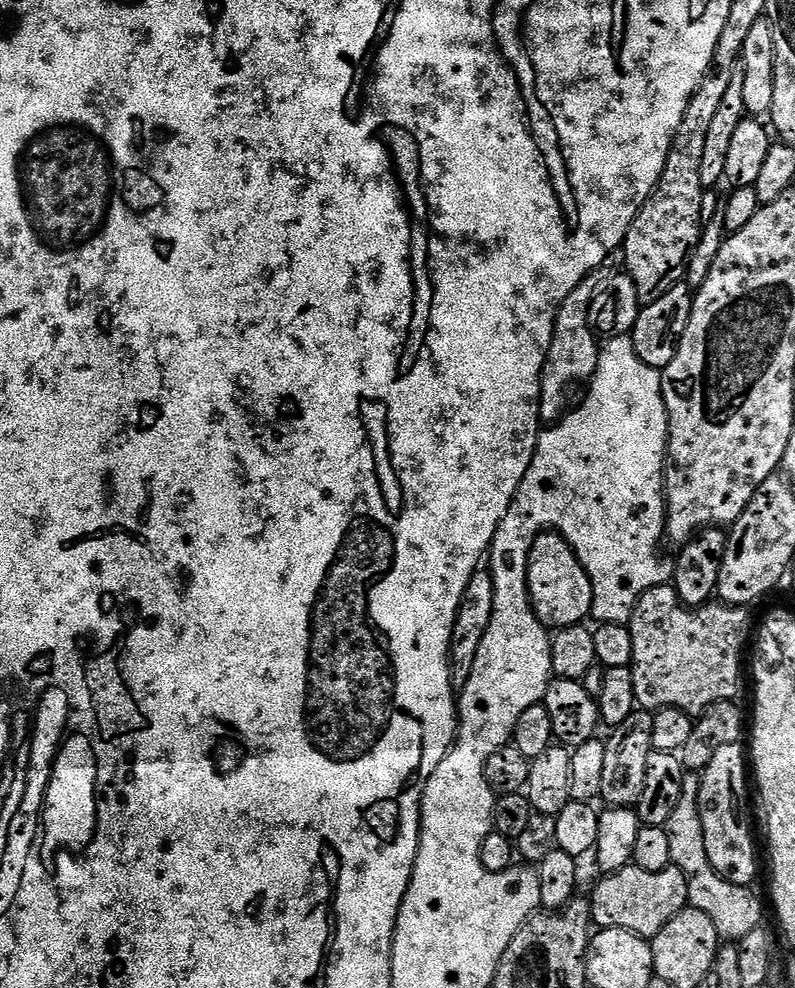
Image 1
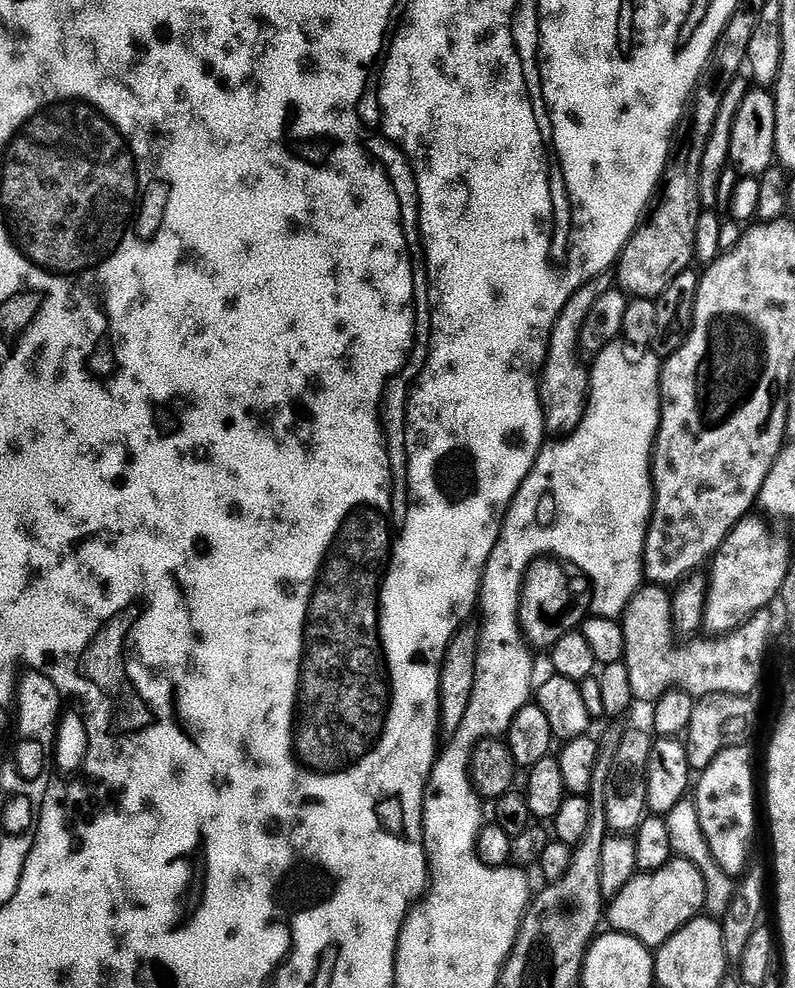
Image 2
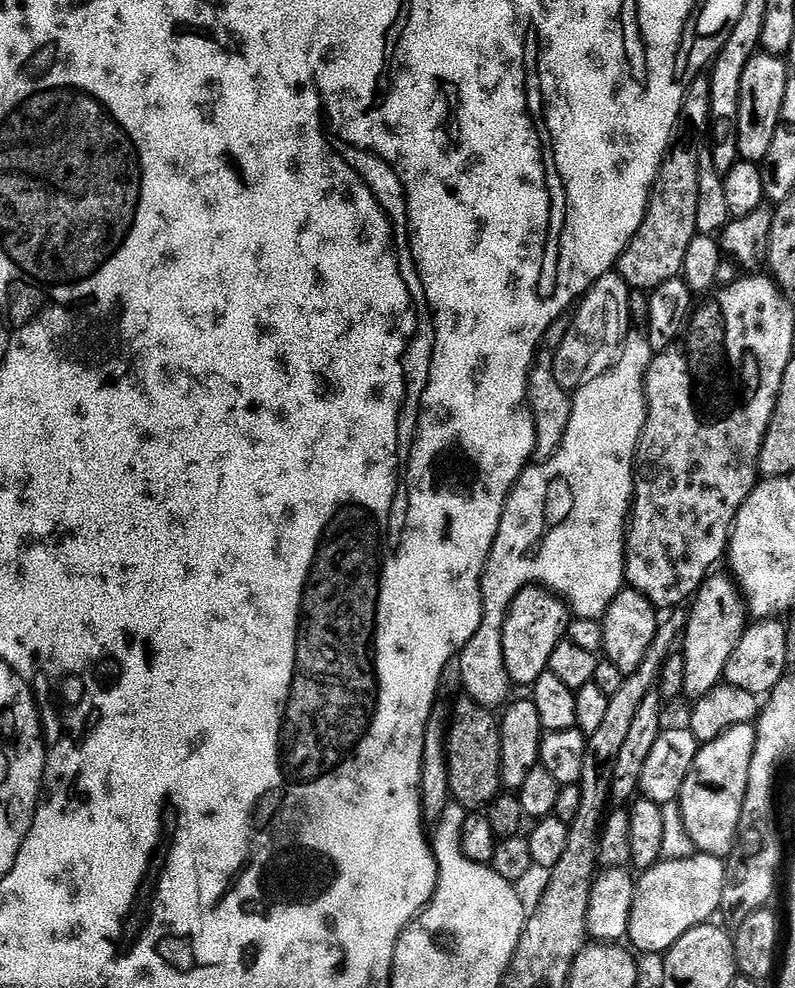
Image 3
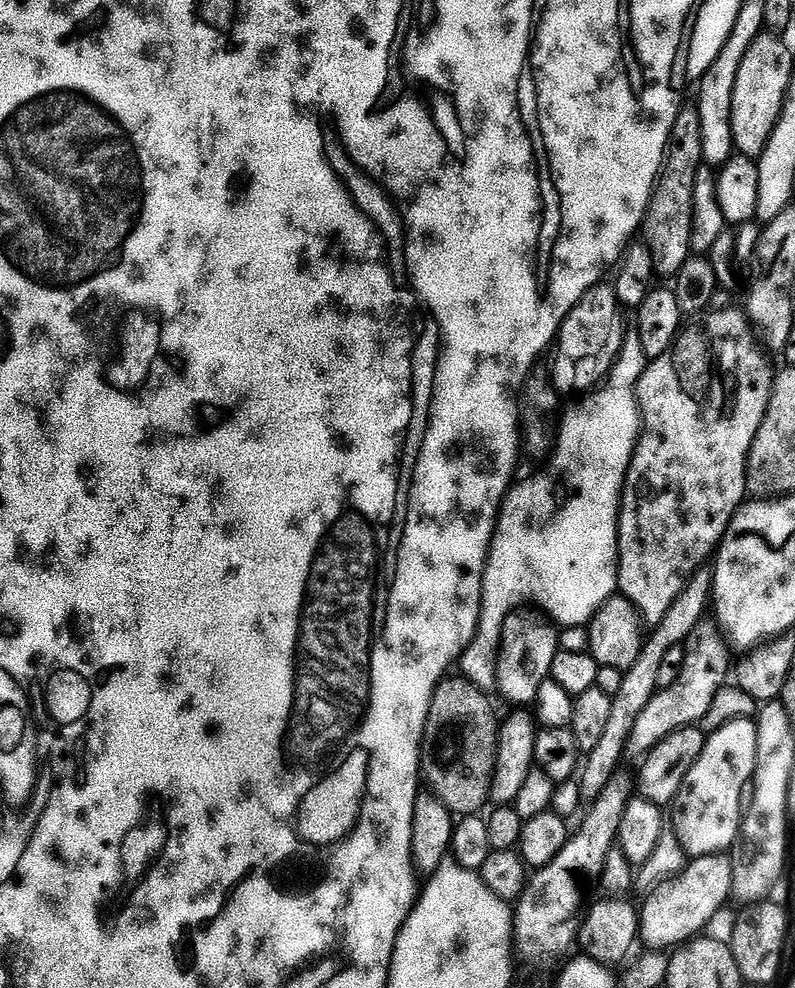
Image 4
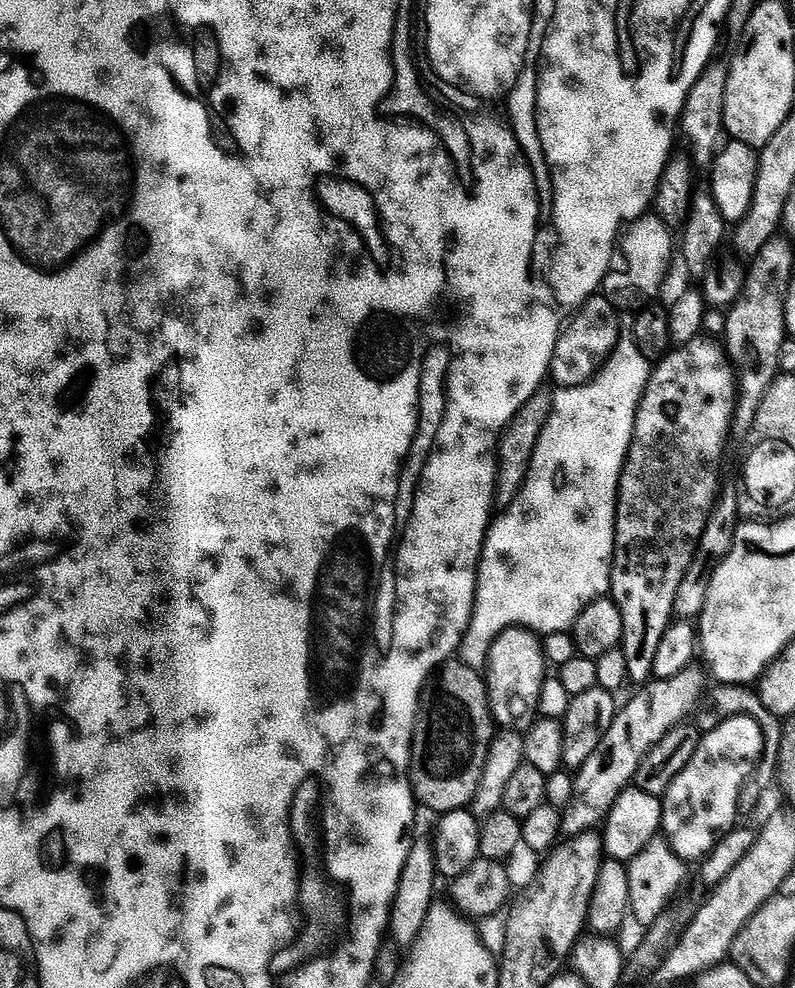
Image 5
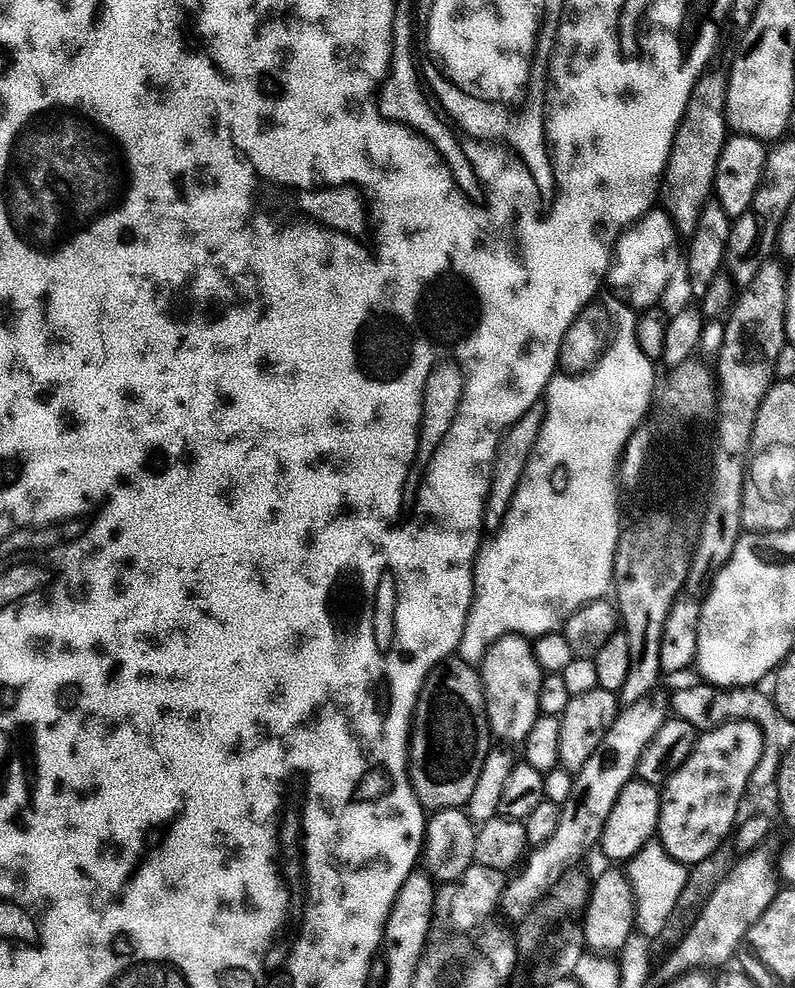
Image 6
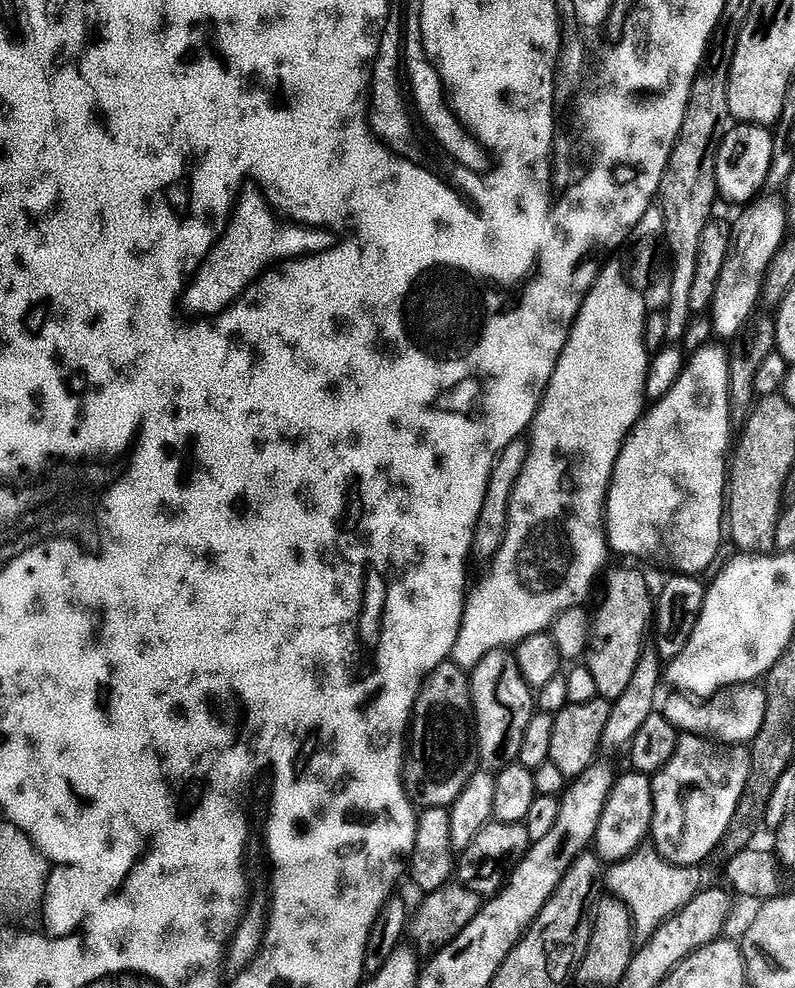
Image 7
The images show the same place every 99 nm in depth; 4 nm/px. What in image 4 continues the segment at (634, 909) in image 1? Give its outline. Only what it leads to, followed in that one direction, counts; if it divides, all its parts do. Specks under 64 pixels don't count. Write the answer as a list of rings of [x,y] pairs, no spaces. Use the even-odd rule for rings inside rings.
[[[728,854],[698,856],[685,863],[684,871],[670,880],[663,881],[647,896],[644,908],[638,912],[638,936],[648,950],[672,950],[689,940],[699,937],[700,932],[719,912],[720,907],[733,895],[732,857]]]

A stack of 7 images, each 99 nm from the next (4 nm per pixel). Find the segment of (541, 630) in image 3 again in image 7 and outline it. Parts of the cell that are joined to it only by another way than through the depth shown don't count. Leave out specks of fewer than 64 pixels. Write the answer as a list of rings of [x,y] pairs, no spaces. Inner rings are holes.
[[[497,650],[486,654],[476,668],[471,669],[472,707],[476,722],[476,738],[480,745],[480,762],[485,769],[499,770],[519,761],[522,738],[526,738],[526,726],[530,726],[534,715],[534,688],[525,679],[519,668],[517,657],[508,650]]]

